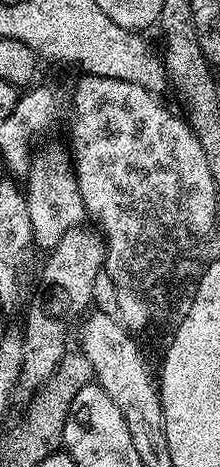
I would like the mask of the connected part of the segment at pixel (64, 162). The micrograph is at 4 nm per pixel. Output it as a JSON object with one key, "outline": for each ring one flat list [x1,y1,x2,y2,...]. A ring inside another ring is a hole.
{"outline":[[66,146,47,147,44,151,36,150,31,156,25,178,27,178,25,194,29,221,36,248,53,248,57,245,57,241,61,241,61,237,65,237,67,231,84,226,83,194,79,191,79,179,75,176,73,159]]}

